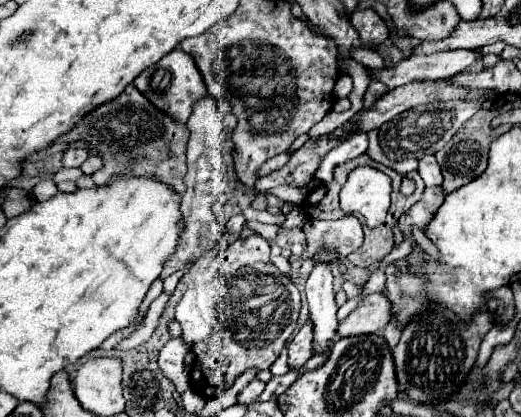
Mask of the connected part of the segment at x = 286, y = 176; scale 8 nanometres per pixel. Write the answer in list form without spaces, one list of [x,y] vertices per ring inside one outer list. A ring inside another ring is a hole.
[[[320,137],[318,141],[314,141],[314,139],[306,141],[306,145],[304,145],[302,149],[298,149],[282,169],[278,169],[278,171],[274,171],[274,173],[270,173],[270,175],[266,175],[266,177],[260,177],[260,179],[256,181],[256,187],[294,185],[294,187],[306,189],[308,183],[310,183],[312,177],[314,177],[314,171],[316,171],[318,165],[320,165],[320,159],[322,159],[332,147],[336,147],[338,143],[340,143],[340,141],[330,141],[328,137]],[[314,143],[316,143],[316,149],[308,149],[308,147],[314,145]]]

